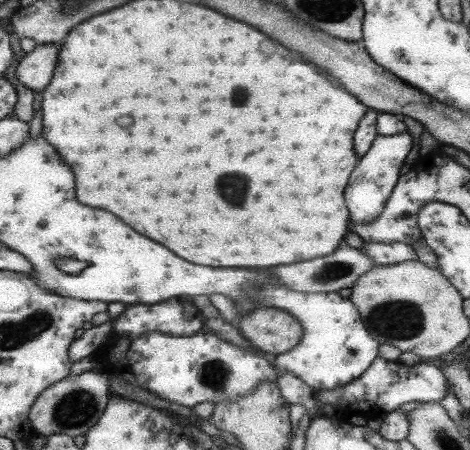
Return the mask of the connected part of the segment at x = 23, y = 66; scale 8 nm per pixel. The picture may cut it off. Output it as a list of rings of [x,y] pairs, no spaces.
[[[37,45],[30,53],[25,54],[16,67],[16,78],[20,84],[34,91],[43,91],[50,83],[54,67],[58,63],[60,45]]]

